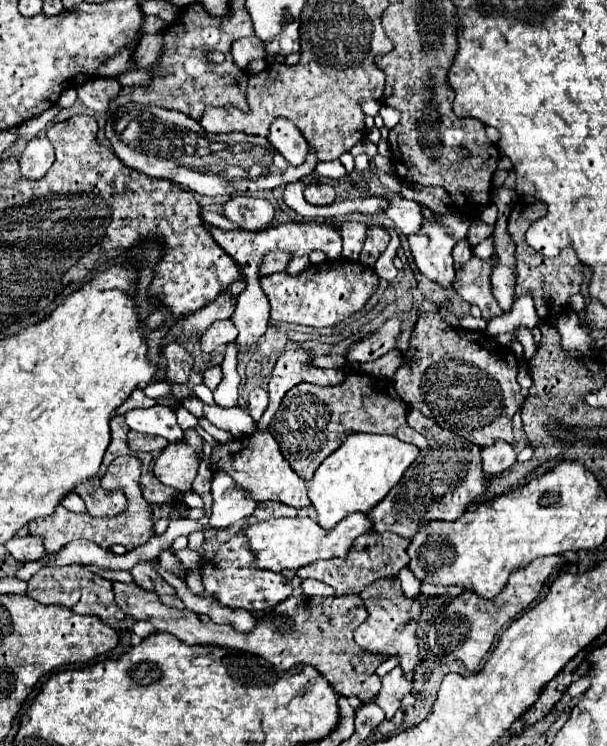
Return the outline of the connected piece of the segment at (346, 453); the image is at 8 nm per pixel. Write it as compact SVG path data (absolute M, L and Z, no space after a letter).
M352 434L348 436L338 450L334 450L316 470L316 476L308 484L308 496L312 500L312 506L318 512L318 524L328 528L334 528L340 520L344 520L352 512L370 512L390 490L392 486L402 478L406 468L416 460L418 448L412 444L406 444L394 436L382 436L382 434Z

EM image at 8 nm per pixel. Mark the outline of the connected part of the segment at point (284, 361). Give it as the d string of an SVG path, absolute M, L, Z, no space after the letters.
M288 340L284 352L280 354L278 362L274 364L272 370L272 378L268 382L268 396L270 396L270 404L266 408L266 412L262 414L260 422L256 424L260 430L268 430L280 400L284 396L286 390L290 390L292 386L296 386L298 382L312 382L312 384L320 384L320 386L332 386L338 384L344 378L342 370L326 370L326 368L318 368L312 364L314 354L304 350L302 346L298 346L298 342Z

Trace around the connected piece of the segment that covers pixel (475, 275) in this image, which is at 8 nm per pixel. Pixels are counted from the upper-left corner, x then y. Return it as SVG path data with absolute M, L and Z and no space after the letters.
M496 256L490 258L490 262L482 262L480 258L474 258L462 266L462 270L456 272L456 284L454 290L470 304L476 304L482 310L482 318L496 318L504 314L500 306L496 304L496 298L492 298L492 284L490 274L494 270Z

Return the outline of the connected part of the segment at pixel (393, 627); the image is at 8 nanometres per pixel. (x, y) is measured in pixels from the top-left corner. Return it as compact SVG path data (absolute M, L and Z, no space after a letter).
M380 578L380 582L374 582L368 590L362 594L364 606L368 610L368 618L364 624L360 624L354 630L356 644L370 652L380 652L386 656L400 656L400 666L406 676L410 676L418 664L418 638L416 638L416 626L422 614L420 600L408 600L404 598L400 590L398 578Z

